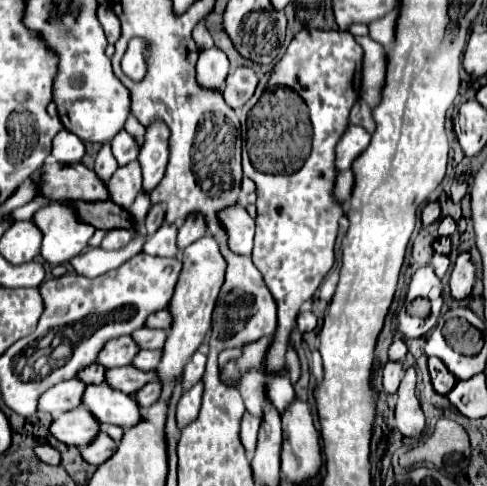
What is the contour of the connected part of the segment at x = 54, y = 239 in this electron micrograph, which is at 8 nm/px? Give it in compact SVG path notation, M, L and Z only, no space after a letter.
M57 201L39 209L33 221L43 231L41 255L53 265L67 263L85 251L91 235L95 233L95 227L79 221L77 211L71 205Z

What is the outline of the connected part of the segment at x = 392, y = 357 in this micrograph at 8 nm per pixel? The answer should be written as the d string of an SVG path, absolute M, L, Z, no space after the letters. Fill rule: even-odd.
M401 339L393 341L393 345L389 347L389 361L401 361L405 355L407 355L407 347L405 347L405 343L403 343Z

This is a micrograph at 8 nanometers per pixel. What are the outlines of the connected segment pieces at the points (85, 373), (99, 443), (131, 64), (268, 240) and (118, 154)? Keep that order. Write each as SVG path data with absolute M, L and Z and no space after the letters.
M93 363L91 367L87 367L79 373L79 379L83 379L85 383L97 383L99 385L99 383L105 383L105 373L107 373L107 369L103 365Z
M99 433L89 447L83 447L83 449L81 449L81 455L83 455L83 459L85 459L87 463L99 467L99 465L103 465L107 459L111 459L115 447L117 447L117 443L115 443L107 433Z
M131 39L129 41L129 47L127 47L127 53L125 53L125 59L123 59L123 71L129 73L129 77L135 79L135 81L143 79L145 73L147 73L145 51L147 51L145 39Z
M303 29L299 31L283 59L273 67L273 73L269 77L269 83L279 83L287 87L295 87L299 95L303 95L309 117L313 125L313 147L305 159L279 159L279 153L275 153L273 167L257 167L247 152L242 155L242 169L247 177L251 177L257 185L257 231L255 231L255 245L253 245L253 263L263 273L263 279L271 291L271 295L277 301L279 309L279 325L275 331L275 341L271 345L269 357L267 357L267 371L277 373L283 367L285 349L289 343L289 333L293 329L295 317L305 301L313 297L319 283L323 281L325 273L333 267L333 247L339 231L339 219L345 217L345 205L335 199L335 147L345 133L349 125L349 113L359 97L361 87L361 71L363 71L363 49L355 41L355 37L347 31L319 31L319 29Z
M125 129L119 131L115 139L111 139L111 149L119 165L125 165L139 157L139 143L135 143L135 137L129 135Z

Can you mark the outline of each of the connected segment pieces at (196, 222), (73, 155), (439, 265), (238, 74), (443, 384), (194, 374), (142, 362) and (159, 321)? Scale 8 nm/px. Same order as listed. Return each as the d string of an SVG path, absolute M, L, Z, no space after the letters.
M191 215L191 219L185 219L183 225L179 227L177 235L177 245L183 251L187 245L197 241L207 233L207 223L203 223L203 215Z
M61 129L55 139L53 139L53 151L51 155L61 163L61 165L71 165L71 163L81 163L85 157L85 145L81 139L77 139L71 131Z
M435 253L433 255L433 269L435 269L435 275L437 277L443 277L445 275L445 271L449 269L449 257L445 257L445 255L439 255L439 253Z
M241 65L241 67L235 67L229 71L221 93L223 93L223 99L229 107L239 109L253 97L255 87L257 87L255 71L251 67Z
M429 357L429 373L431 373L431 383L439 395L447 395L451 387L455 387L457 383L455 375L451 375L443 365L443 361L437 357Z
M195 351L195 355L189 359L185 371L183 371L183 391L189 391L197 381L201 381L205 373L207 355L203 351Z
M143 349L143 351L139 351L139 355L133 359L133 365L135 365L137 369L141 369L141 371L153 371L153 369L159 365L159 355L163 355L161 349L159 349L159 351L147 351L147 349Z
M167 309L157 311L155 315L149 315L149 319L147 319L145 325L147 325L147 327L155 327L155 329L165 329L165 331L169 331L169 327L171 327L171 313L169 313Z

